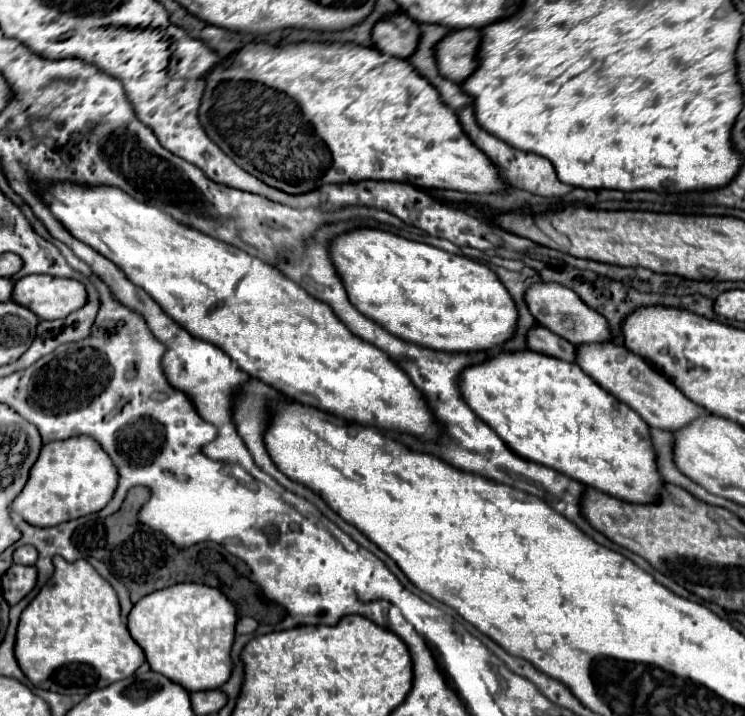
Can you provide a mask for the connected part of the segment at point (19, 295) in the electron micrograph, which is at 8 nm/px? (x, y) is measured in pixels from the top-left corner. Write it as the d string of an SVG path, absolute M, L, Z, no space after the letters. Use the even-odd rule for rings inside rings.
M33 274L15 282L11 298L29 308L39 320L57 320L81 308L87 302L87 292L77 280Z

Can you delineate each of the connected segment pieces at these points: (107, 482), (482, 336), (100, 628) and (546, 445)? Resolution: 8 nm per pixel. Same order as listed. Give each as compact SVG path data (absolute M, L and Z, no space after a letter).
M75 436L67 440L55 440L43 444L29 480L21 494L13 500L11 510L33 526L49 528L65 520L99 512L111 500L115 486L117 470L113 470L113 462L109 462L109 456L93 438Z
M355 228L339 234L329 242L329 256L341 278L349 300L361 314L385 326L391 334L445 352L487 350L513 336L517 324L517 308L501 280L487 266L441 248L413 242L379 228Z
M55 556L53 566L55 566L53 576L23 610L21 620L17 624L15 660L23 670L23 674L37 688L57 692L57 694L67 694L67 696L69 694L87 696L93 690L129 678L145 662L145 656L143 650L129 636L127 624L121 620L119 600L111 584L105 578L101 578L97 570L85 560L67 562L65 558Z
M533 350L497 352L481 364L467 366L459 376L459 390L467 406L491 426L515 454L559 470L615 498L625 498L627 502L657 500L657 482L661 482L661 476L655 466L653 446L645 440L649 436L649 426L635 410L623 402L619 404L613 394L593 382L577 364Z

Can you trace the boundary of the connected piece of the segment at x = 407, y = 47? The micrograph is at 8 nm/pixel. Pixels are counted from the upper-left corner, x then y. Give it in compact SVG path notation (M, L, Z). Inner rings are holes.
M393 12L381 18L373 28L373 44L385 54L397 54L399 58L409 58L417 48L419 26L405 12Z

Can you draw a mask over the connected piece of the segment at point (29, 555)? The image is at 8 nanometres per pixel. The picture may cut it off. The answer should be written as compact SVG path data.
M19 546L13 552L15 564L35 564L35 560L37 560L37 550L33 546Z

